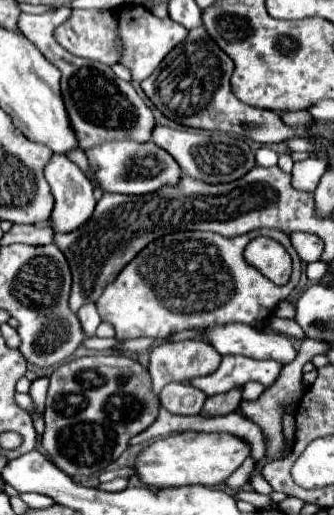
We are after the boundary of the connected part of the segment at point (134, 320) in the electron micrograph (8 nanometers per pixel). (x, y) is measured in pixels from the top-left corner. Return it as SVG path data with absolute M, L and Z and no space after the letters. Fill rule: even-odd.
M255 229L247 235L223 237L219 233L171 233L147 245L127 267L109 283L97 299L99 315L117 331L117 339L153 337L167 339L185 329L203 329L209 325L243 321L255 329L263 329L279 301L287 299L299 283L301 259L291 247L285 233L275 229ZM255 237L271 237L279 241L293 261L287 285L275 285L243 259L245 245Z

